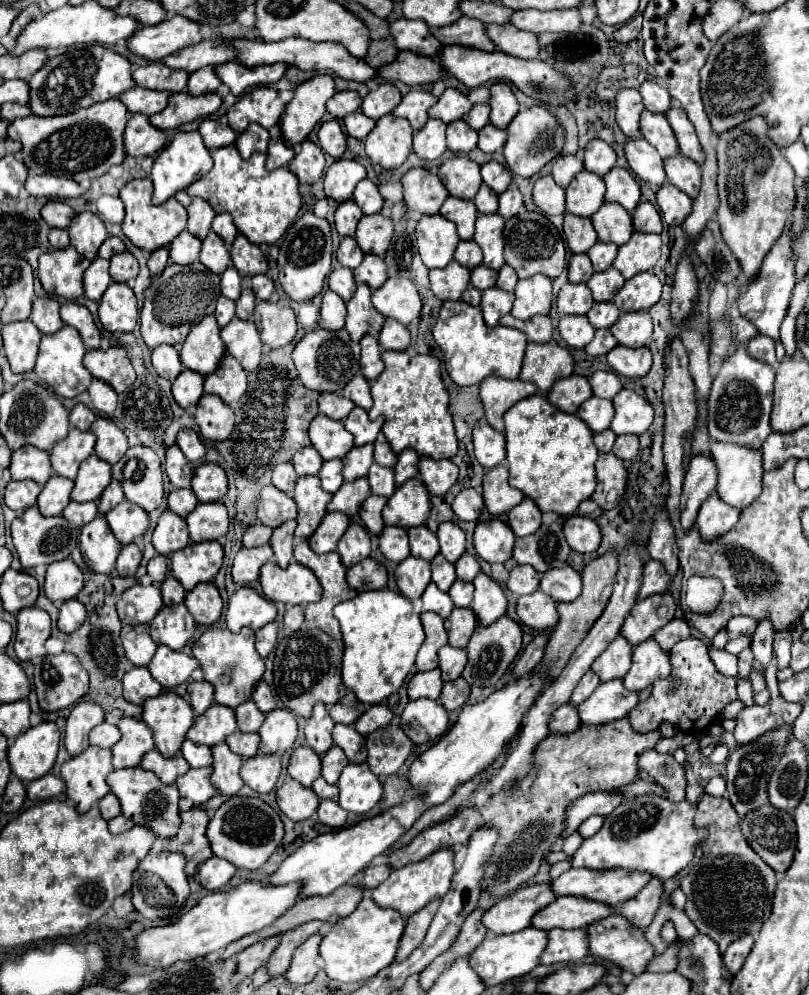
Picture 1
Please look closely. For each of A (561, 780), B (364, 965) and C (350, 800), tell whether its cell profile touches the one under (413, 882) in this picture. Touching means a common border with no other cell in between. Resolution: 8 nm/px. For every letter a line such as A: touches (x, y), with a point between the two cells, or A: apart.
A: touches (415, 861)
B: touches (386, 907)
C: apart

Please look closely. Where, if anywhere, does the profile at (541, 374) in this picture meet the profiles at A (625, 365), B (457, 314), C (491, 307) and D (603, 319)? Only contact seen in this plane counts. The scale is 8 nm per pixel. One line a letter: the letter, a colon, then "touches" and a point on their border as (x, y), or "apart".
A: apart
B: touches (522, 360)
C: apart
D: apart

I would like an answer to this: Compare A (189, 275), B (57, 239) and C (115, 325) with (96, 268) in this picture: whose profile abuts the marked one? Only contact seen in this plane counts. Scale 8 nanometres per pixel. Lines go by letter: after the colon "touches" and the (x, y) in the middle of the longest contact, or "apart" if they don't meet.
A: apart
B: apart
C: touches (104, 291)

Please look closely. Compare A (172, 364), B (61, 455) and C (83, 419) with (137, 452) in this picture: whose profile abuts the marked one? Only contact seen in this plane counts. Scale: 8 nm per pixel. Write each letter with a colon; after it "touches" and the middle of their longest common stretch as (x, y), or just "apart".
A: apart
B: apart
C: apart

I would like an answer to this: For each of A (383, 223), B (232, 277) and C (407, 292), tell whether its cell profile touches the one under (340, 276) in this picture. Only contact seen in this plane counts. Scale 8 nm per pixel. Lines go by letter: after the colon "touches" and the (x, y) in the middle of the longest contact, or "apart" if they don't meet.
A: apart
B: apart
C: apart

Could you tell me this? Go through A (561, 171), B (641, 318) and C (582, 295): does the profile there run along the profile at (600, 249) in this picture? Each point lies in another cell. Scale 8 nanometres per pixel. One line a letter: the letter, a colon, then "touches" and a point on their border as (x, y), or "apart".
A: apart
B: apart
C: apart

